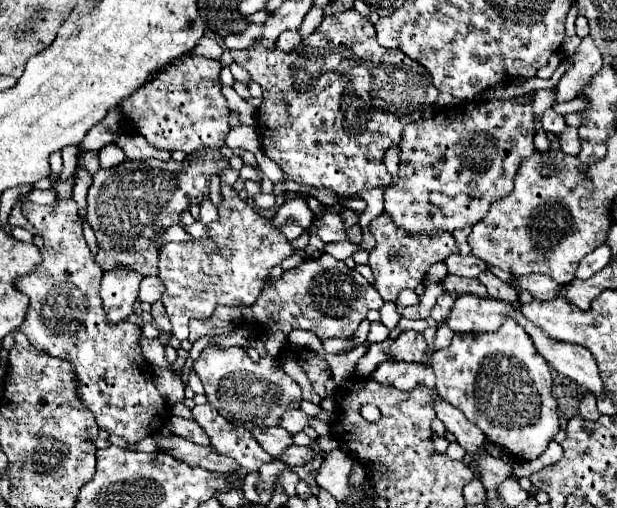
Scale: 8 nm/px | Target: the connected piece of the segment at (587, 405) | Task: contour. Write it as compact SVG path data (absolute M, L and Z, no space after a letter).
M586 392L586 394L584 394L584 398L582 398L582 402L580 402L580 414L582 414L582 418L586 418L586 420L594 420L596 416L600 416L600 412L598 412L598 408L596 408L596 396L594 396L592 392Z

